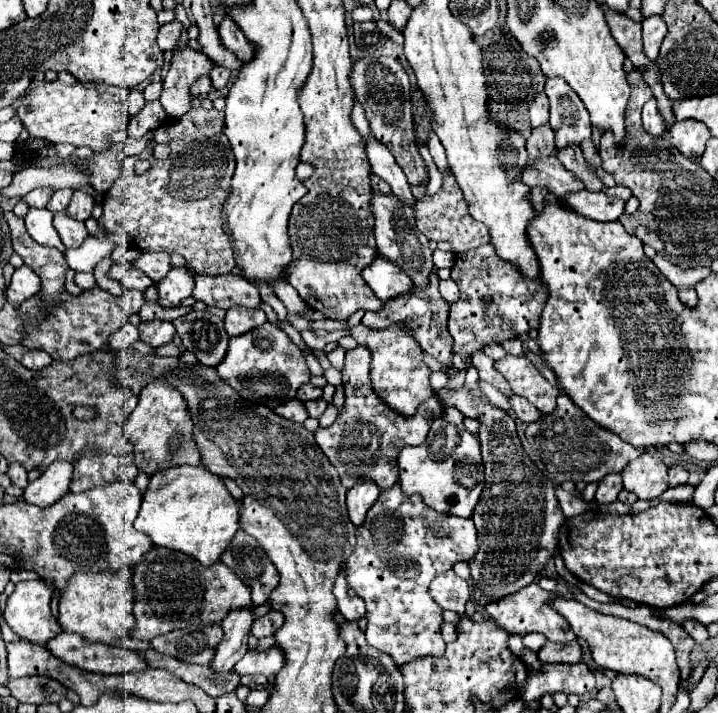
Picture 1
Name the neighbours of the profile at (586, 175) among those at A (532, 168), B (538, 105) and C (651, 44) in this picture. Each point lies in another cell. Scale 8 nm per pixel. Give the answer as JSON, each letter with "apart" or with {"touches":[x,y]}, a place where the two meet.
{"A":{"touches":[570,171]},"B":"apart","C":"apart"}

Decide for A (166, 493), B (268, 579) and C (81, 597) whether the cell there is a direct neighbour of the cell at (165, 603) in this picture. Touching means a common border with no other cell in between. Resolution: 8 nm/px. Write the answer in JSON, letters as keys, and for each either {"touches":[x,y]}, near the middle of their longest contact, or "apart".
{"A":{"touches":[187,555]},"B":{"touches":[239,579]},"C":{"touches":[133,603]}}

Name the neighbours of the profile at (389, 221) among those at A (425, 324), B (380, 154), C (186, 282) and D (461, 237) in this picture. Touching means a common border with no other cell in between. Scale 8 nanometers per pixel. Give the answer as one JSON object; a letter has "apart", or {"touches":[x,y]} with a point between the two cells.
{"A":{"touches":[427,284]},"B":{"touches":[401,201]},"C":"apart","D":{"touches":[417,227]}}

